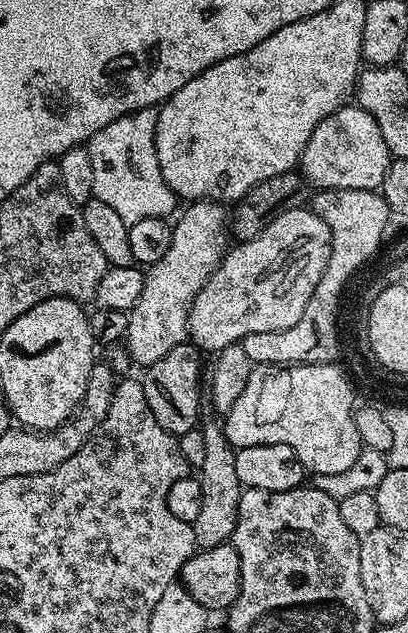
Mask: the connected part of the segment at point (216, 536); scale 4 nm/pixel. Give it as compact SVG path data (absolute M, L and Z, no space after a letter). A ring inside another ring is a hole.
M214 422L201 423L200 429L204 436L205 459L204 464L197 471L196 477L200 480L200 488L204 488L204 500L200 513L192 524L195 530L197 545L203 550L213 546L225 546L233 539L240 496L244 487L240 484L240 476L236 476L235 447L226 438L226 431L221 425Z

